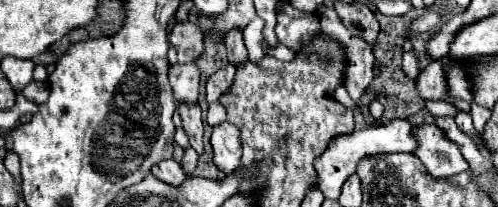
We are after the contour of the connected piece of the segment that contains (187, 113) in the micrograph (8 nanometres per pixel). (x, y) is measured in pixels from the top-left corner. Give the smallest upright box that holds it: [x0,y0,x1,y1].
[178,106,204,154]

